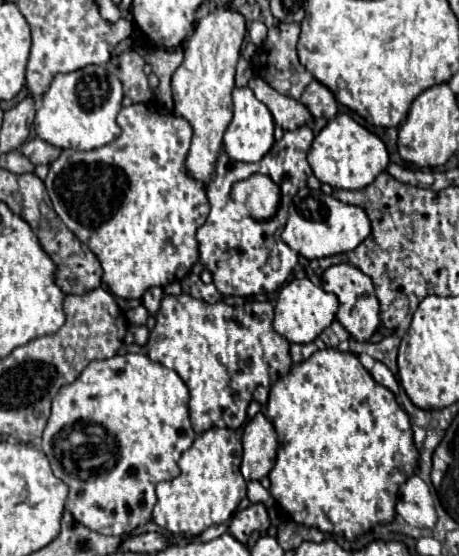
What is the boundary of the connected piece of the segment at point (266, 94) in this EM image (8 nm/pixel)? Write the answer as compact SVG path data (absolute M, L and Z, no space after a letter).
M252 77L248 87L254 91L254 95L270 109L272 117L274 117L274 123L284 129L284 131L294 131L302 125L306 125L312 115L310 111L296 99L292 97L286 97L282 93L278 93L276 89L272 89L264 79L260 77Z

